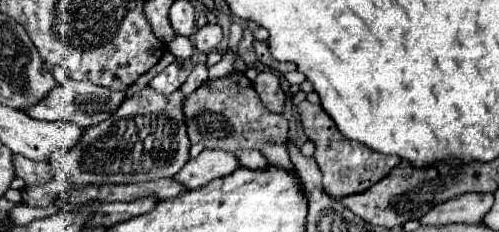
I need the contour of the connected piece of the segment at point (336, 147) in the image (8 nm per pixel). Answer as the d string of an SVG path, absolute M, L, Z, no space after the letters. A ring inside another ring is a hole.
M305 100L297 106L297 110L301 114L307 140L315 144L315 160L319 164L319 170L323 172L323 188L331 198L341 198L345 194L363 192L371 188L375 182L385 178L401 162L399 156L385 156L359 142L347 140L337 130L335 122L327 116L327 112L321 108L321 104L311 104L309 100Z

